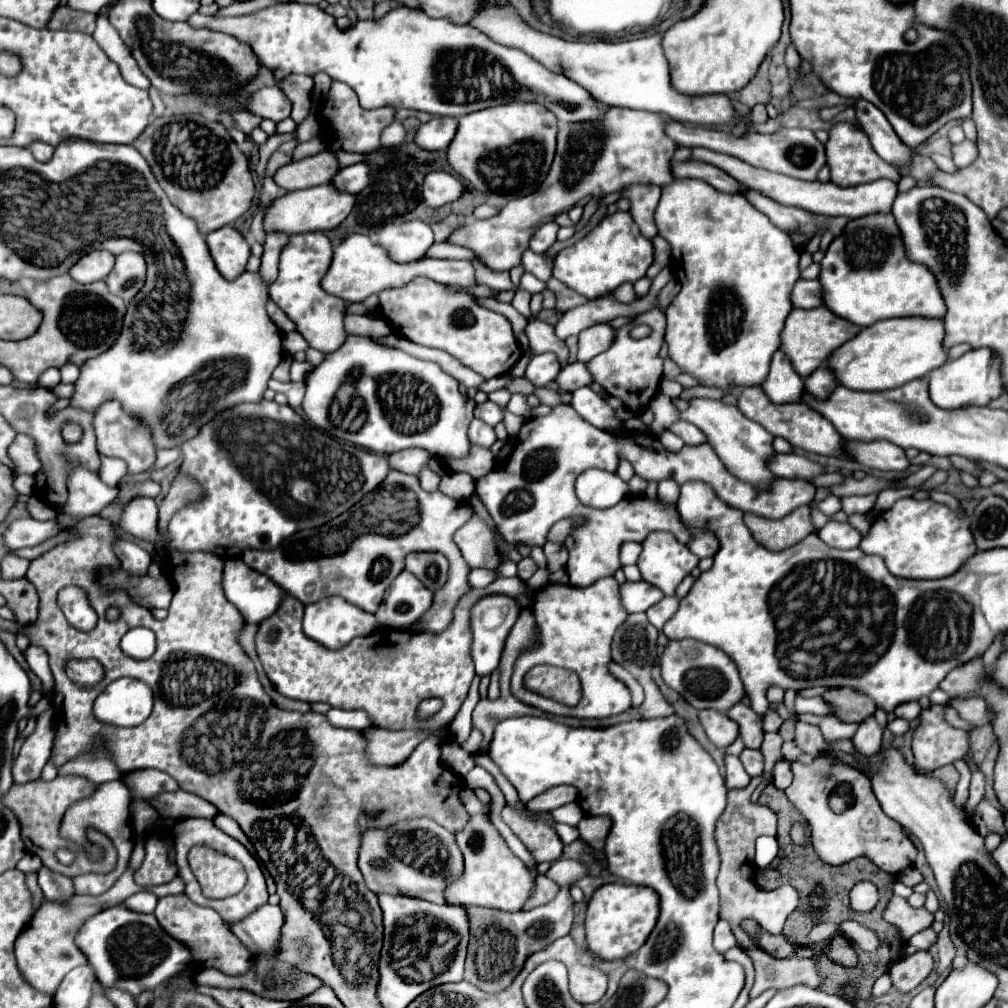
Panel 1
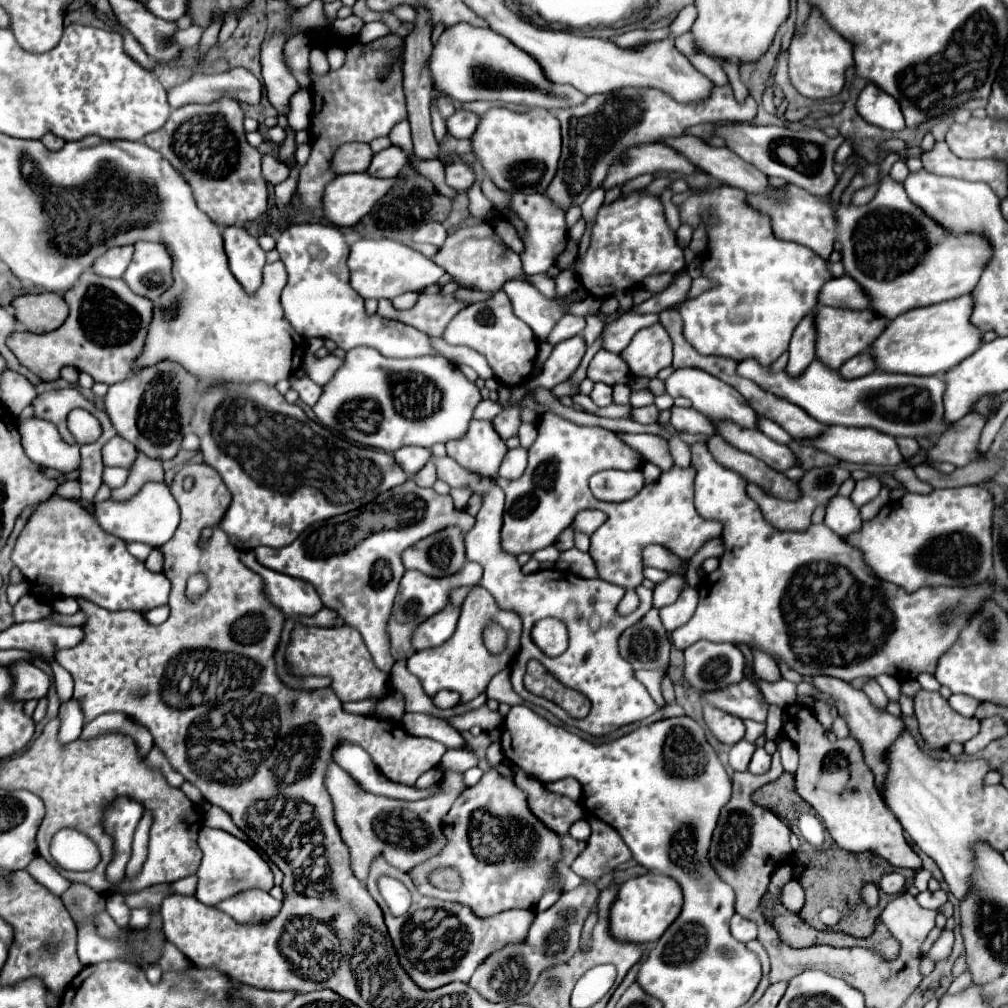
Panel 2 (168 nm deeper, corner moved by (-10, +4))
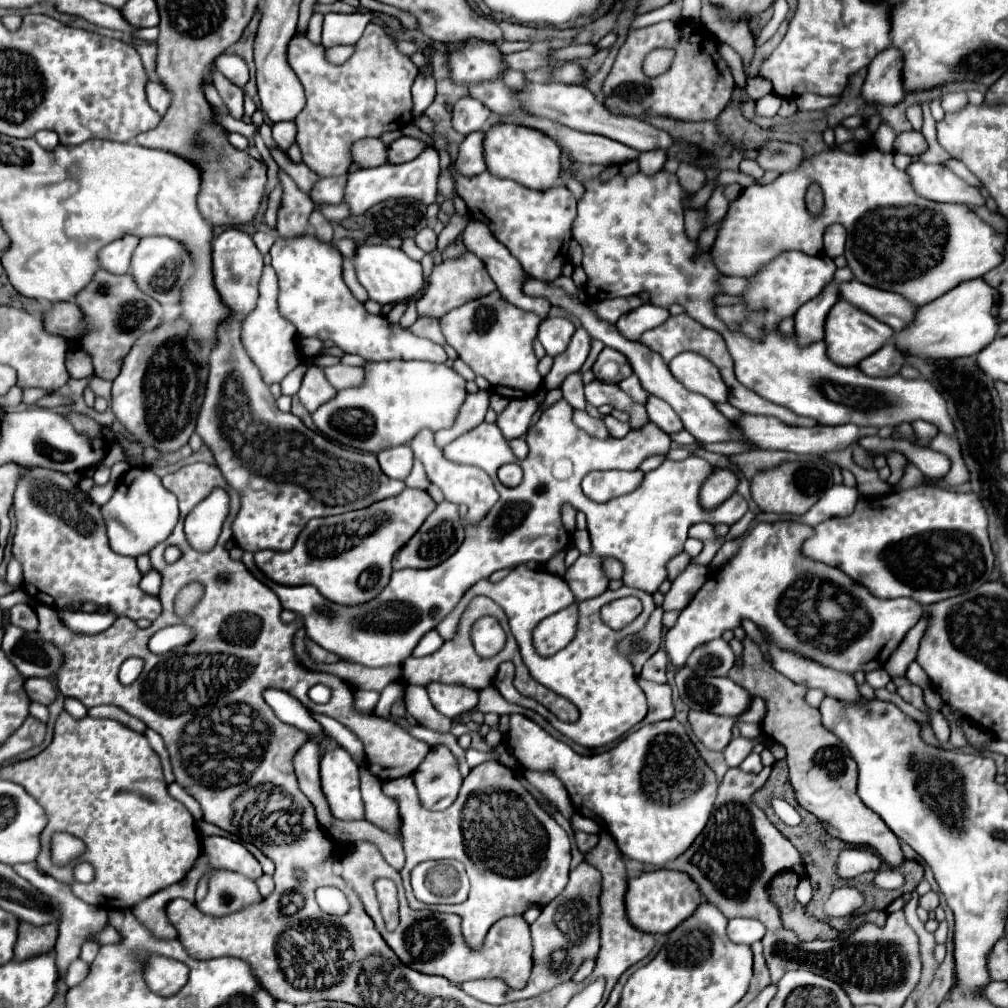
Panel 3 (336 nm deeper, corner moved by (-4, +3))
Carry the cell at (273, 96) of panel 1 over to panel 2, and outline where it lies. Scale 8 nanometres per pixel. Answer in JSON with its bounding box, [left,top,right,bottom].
[166,67,262,109]

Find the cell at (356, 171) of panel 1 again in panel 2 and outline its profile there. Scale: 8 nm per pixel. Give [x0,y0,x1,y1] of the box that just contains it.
[368,145,410,177]

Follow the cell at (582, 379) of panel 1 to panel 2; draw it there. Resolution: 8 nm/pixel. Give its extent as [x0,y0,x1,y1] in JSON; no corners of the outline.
[588,349,630,385]

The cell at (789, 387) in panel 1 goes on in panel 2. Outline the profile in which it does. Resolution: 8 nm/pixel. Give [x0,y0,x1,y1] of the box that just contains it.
[788,311,816,377]

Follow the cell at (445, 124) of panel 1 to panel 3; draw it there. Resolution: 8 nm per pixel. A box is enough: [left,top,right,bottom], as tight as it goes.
[452,96,490,136]

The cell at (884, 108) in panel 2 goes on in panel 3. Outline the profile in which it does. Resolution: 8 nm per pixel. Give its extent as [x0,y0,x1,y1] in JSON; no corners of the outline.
[862,50,904,106]

